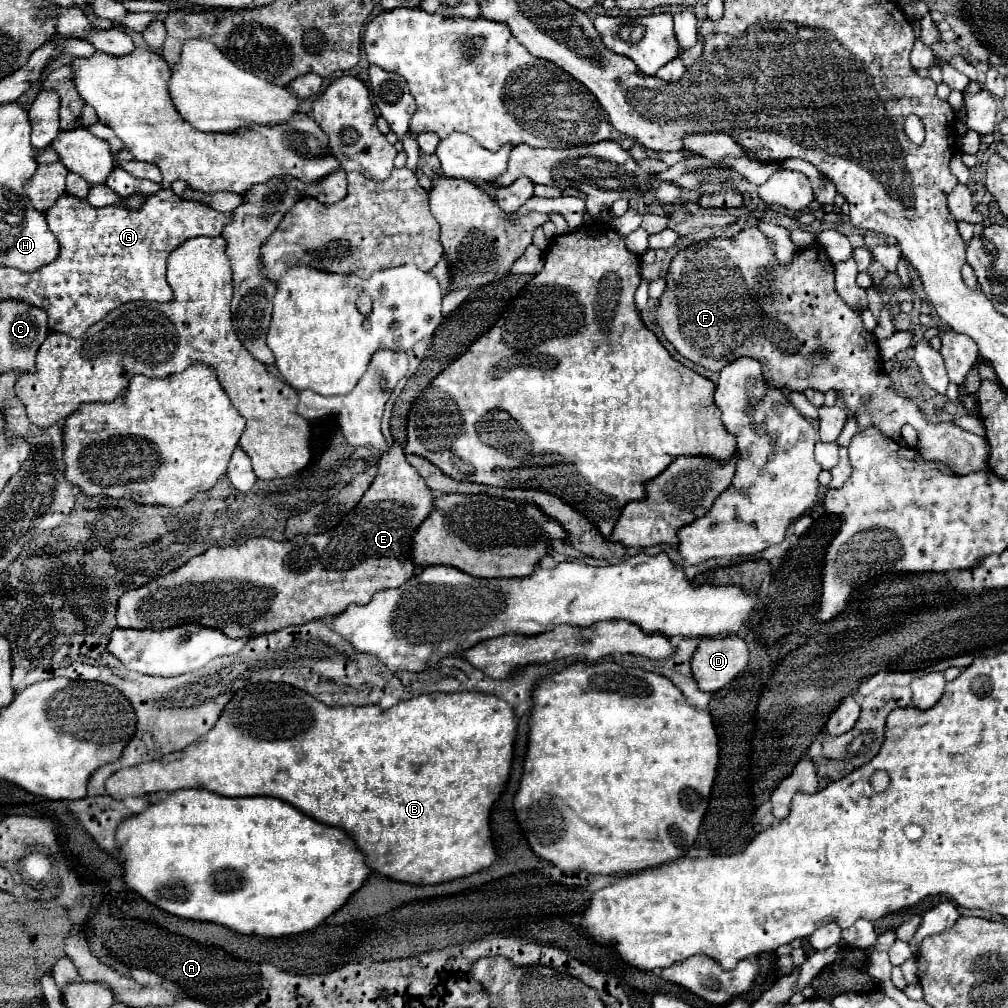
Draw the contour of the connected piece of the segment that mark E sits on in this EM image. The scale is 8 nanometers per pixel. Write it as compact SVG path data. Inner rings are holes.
M394 444L378 462L378 474L344 520L324 534L300 534L292 540L276 542L266 536L248 538L240 546L210 546L204 554L190 558L178 570L158 576L140 588L126 590L116 608L118 628L170 628L180 622L200 622L210 628L218 628L230 638L242 638L264 632L276 632L286 626L300 626L316 618L336 616L350 604L368 604L372 594L386 588L398 588L410 580L416 572L412 560L412 536L418 526L434 510L434 494L426 486L424 478L410 466L402 454L402 448Z

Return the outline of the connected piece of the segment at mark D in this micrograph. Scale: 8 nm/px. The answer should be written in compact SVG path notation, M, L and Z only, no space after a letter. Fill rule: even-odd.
M740 636L702 638L692 656L692 674L704 692L718 692L750 662L748 644Z

